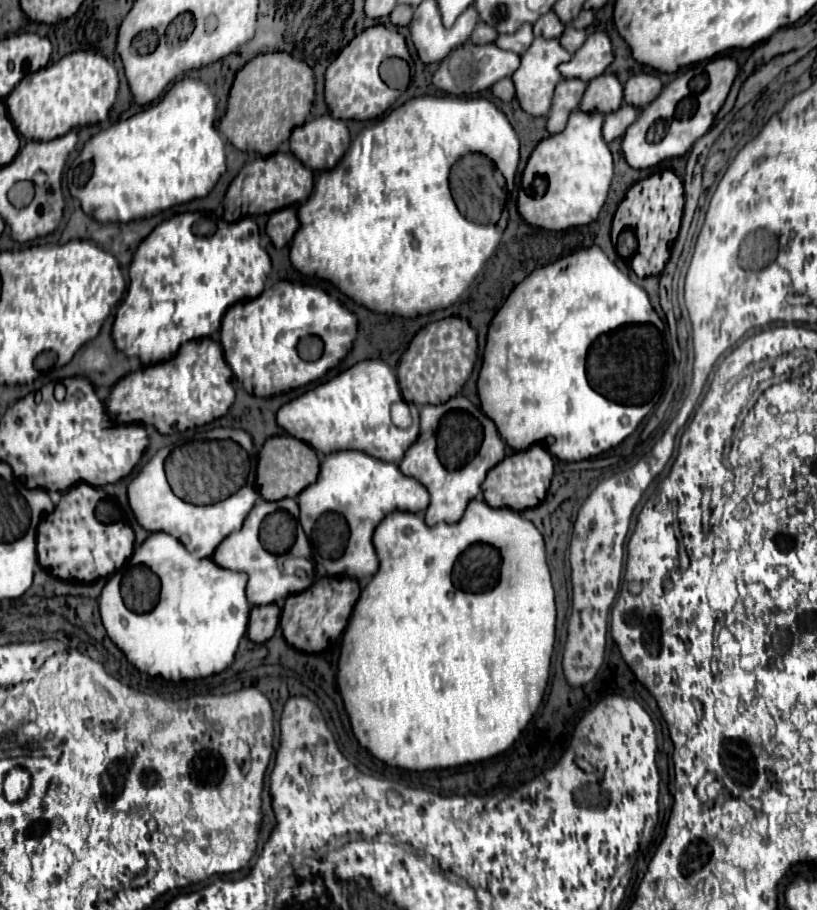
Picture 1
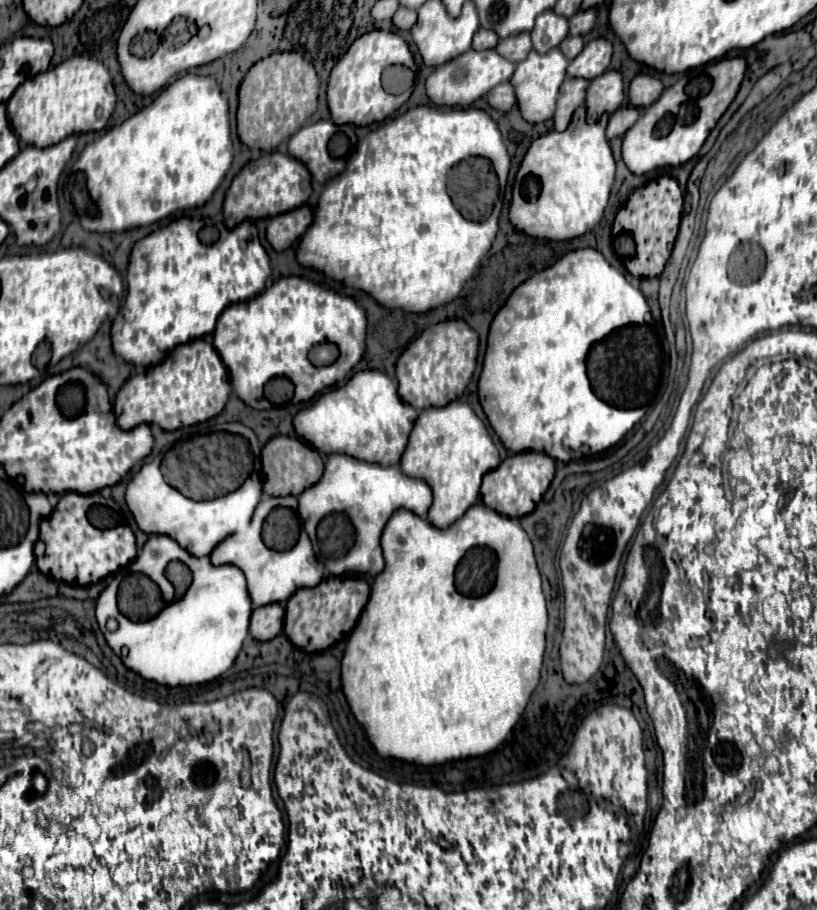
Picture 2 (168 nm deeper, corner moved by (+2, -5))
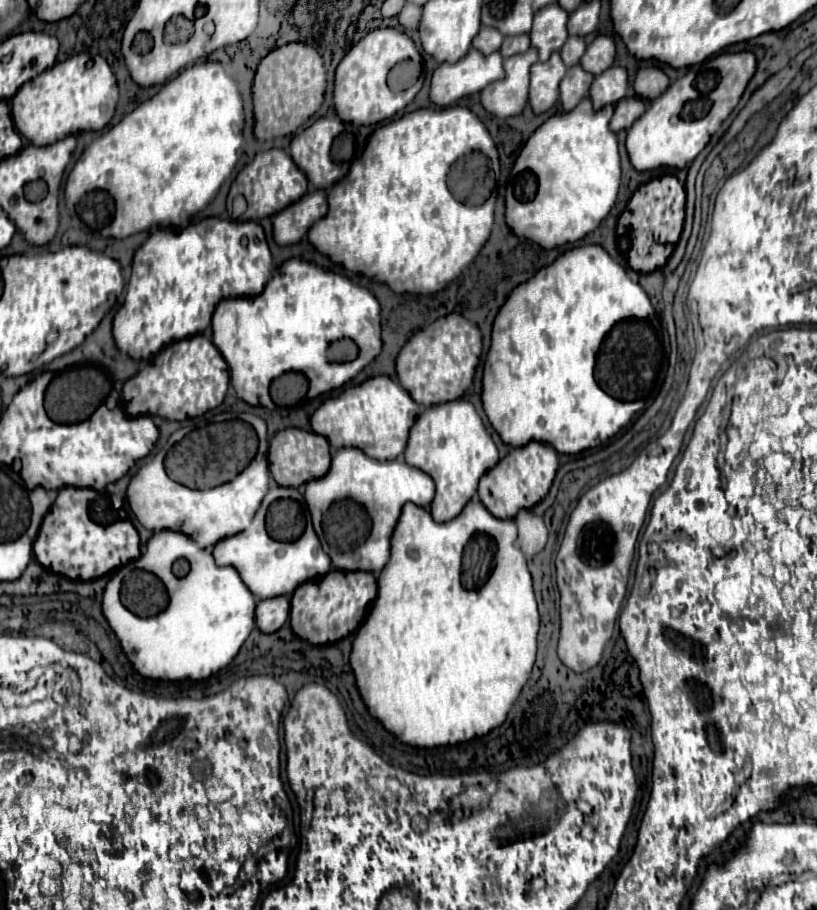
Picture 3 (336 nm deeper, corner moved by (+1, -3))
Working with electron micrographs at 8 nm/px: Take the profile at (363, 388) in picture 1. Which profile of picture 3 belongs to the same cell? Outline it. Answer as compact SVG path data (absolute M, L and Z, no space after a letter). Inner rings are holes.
M373 376L373 378L367 378L365 382L361 382L357 386L343 390L335 398L327 398L311 414L309 424L311 424L311 430L325 436L333 448L359 448L375 460L395 460L405 450L409 430L415 424L417 414L419 414L419 404L413 402L413 398L397 382L393 382L389 376Z

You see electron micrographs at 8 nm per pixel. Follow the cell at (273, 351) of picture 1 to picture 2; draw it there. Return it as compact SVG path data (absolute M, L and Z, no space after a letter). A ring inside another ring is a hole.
M288 276L288 278L280 278L278 282L274 282L268 290L260 292L258 296L254 296L252 300L240 302L240 304L230 304L228 308L224 308L224 312L220 314L220 320L216 322L216 330L214 330L214 348L218 350L224 366L230 372L232 378L232 386L236 390L236 394L250 406L256 410L270 410L270 402L264 398L264 384L274 378L274 376L286 376L294 382L296 386L296 402L302 400L310 400L314 394L334 386L336 382L340 382L362 358L364 354L364 338L366 338L366 312L364 308L350 296L342 296L322 284L310 282L306 278L300 276ZM320 342L334 342L340 348L340 358L332 364L332 366L324 366L324 368L316 368L310 364L308 360L308 352L314 344Z

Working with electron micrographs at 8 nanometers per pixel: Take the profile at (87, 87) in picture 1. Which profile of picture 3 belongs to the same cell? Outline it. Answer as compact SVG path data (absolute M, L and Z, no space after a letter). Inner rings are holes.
M83 52L25 82L25 86L11 98L11 114L21 136L35 146L47 146L77 132L105 128L113 118L117 98L117 80L107 60Z

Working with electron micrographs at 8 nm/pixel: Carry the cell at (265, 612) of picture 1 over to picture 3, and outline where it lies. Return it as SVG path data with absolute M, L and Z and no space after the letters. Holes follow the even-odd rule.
M267 598L257 604L255 612L255 624L261 632L273 634L277 632L289 618L289 598Z

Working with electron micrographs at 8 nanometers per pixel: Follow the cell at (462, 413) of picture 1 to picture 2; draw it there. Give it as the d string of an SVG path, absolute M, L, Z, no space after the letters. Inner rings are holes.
M454 400L444 408L422 410L412 428L400 468L412 478L422 478L432 488L434 502L428 518L436 528L448 528L478 500L482 476L498 464L500 454L488 436L484 422L466 402Z

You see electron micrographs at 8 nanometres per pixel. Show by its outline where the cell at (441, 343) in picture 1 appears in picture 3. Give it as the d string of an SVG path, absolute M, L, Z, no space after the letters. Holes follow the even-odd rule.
M449 314L445 318L435 320L425 330L419 330L401 348L401 352L397 356L397 378L399 378L401 386L411 394L411 398L417 404L423 404L423 406L443 404L443 402L449 402L449 400L457 400L465 394L465 390L473 382L473 372L479 364L479 356L481 356L481 332L479 332L479 328L461 314Z

